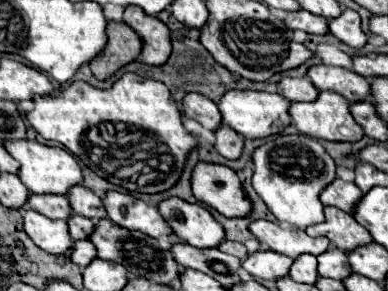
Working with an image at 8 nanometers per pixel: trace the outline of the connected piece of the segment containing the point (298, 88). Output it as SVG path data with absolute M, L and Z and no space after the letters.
M285 76L277 84L277 88L291 102L313 102L319 96L319 90L307 78L289 78L289 76Z

